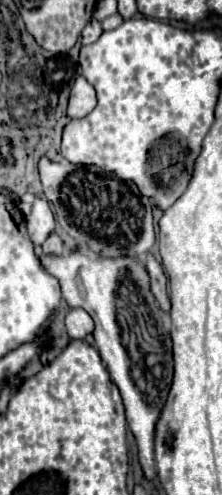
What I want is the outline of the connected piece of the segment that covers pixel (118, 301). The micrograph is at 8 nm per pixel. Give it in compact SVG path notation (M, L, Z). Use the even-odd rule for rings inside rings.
M82 252L68 256L40 256L42 266L60 282L62 296L70 308L84 308L94 324L94 340L114 384L120 390L128 428L136 436L140 448L140 464L148 478L156 478L154 470L154 424L166 402L166 392L172 384L174 364L170 334L164 330L160 308L150 292L148 272L136 260L122 256L118 260L90 260Z

